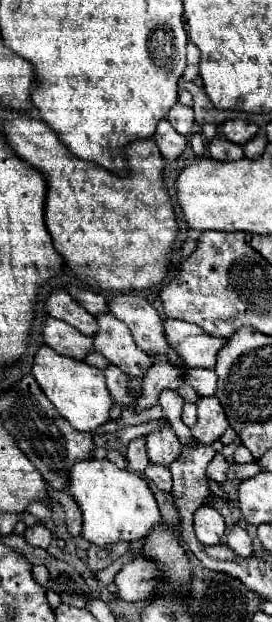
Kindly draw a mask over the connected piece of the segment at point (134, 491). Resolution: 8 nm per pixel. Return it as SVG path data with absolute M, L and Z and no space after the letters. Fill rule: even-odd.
M82 459L70 469L68 491L78 503L84 527L82 535L94 545L110 545L116 541L142 541L154 525L160 523L160 511L144 477L120 469L108 459Z

